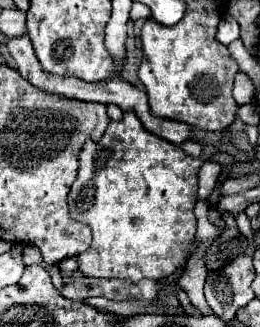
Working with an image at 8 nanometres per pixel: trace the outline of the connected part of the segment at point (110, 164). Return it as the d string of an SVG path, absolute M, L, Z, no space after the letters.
M133 110L123 112L121 120L111 120L97 142L87 140L79 154L77 180L73 182L67 198L69 214L79 222L89 224L93 230L93 244L77 258L79 272L95 278L127 278L131 282L173 276L185 260L197 230L193 206L197 196L197 174L205 160L205 154L199 158L189 156L183 148L147 132Z

